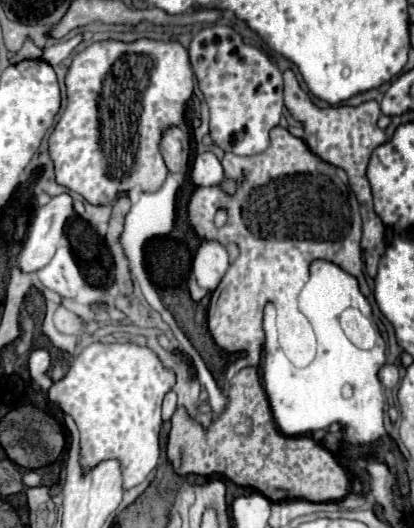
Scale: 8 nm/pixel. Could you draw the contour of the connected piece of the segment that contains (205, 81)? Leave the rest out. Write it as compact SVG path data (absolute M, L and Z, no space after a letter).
M206 26L190 42L190 62L210 108L210 134L216 146L238 156L254 156L268 148L270 130L284 112L282 72L258 48L246 46L230 26Z

